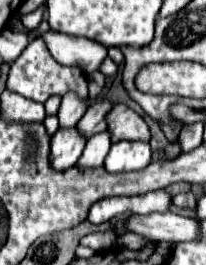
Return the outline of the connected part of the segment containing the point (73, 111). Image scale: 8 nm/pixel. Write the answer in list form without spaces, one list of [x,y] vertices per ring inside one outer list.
[[[74,92],[64,94],[64,96],[62,96],[60,110],[58,110],[60,126],[64,126],[64,128],[76,126],[76,124],[78,124],[78,120],[82,118],[82,114],[86,112],[86,108],[88,108],[88,100],[78,98],[78,94],[74,94]]]

